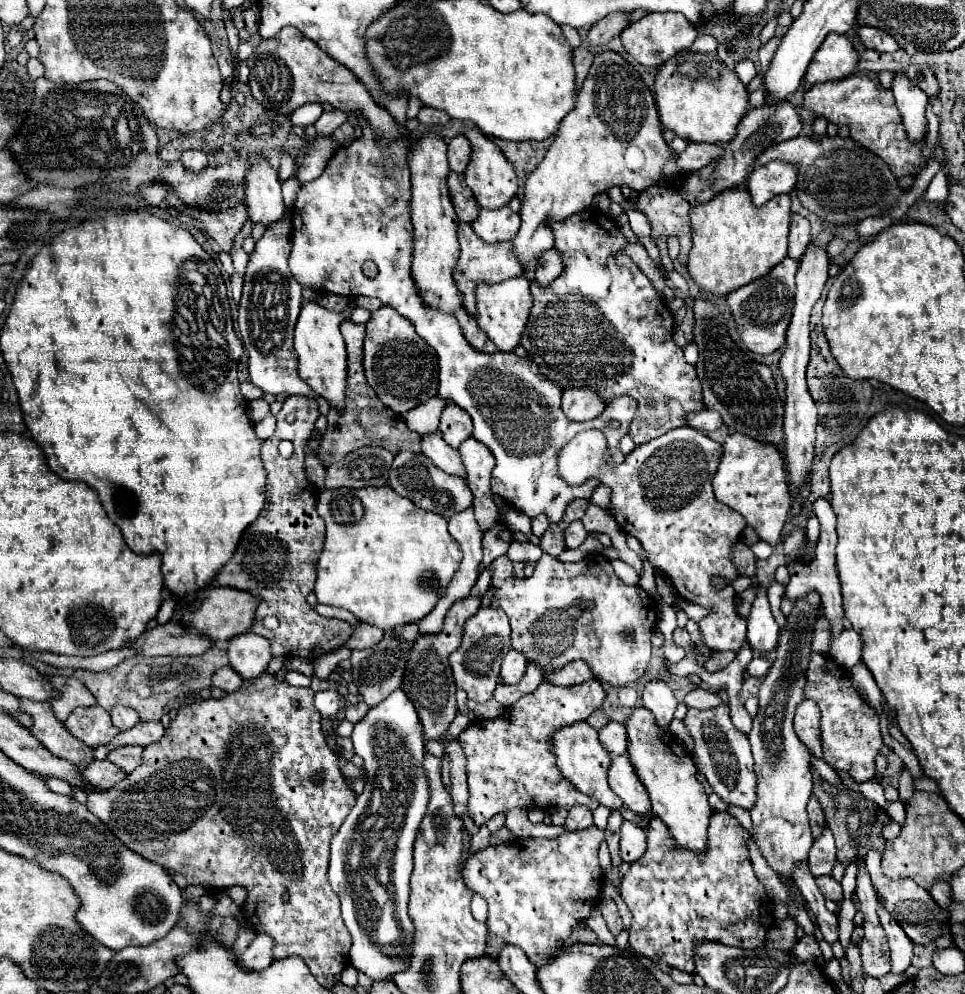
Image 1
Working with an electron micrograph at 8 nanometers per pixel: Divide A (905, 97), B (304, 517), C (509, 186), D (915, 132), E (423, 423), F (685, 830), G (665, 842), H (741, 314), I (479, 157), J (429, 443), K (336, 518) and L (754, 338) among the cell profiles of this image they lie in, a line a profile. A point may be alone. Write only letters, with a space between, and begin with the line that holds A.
A D
B
C I
E
F
G
H L
J
K

